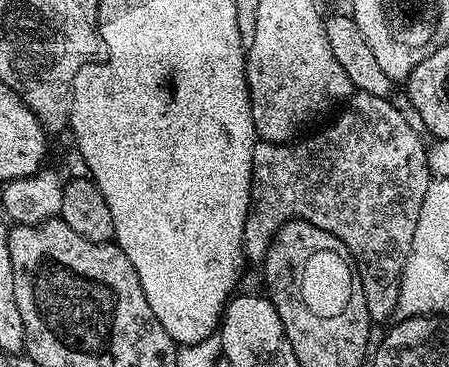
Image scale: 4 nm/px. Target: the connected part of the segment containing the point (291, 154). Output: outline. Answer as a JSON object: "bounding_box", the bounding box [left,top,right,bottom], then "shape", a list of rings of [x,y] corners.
{"bounding_box":[243,91,431,322],"shape":[[[354,91],[352,96],[355,102],[347,102],[344,111],[347,118],[353,118],[355,132],[341,132],[341,140],[320,140],[313,134],[313,142],[305,141],[305,146],[299,146],[299,138],[284,144],[261,140],[255,145],[253,190],[249,194],[249,213],[243,226],[243,246],[246,261],[264,261],[265,251],[280,230],[283,217],[306,220],[320,230],[327,230],[347,246],[353,257],[367,298],[369,319],[377,322],[389,315],[392,317],[397,311],[403,266],[411,250],[411,238],[415,238],[415,222],[419,222],[419,210],[425,201],[431,173],[422,133],[409,125],[408,118],[392,104],[392,99],[359,91]]]}

